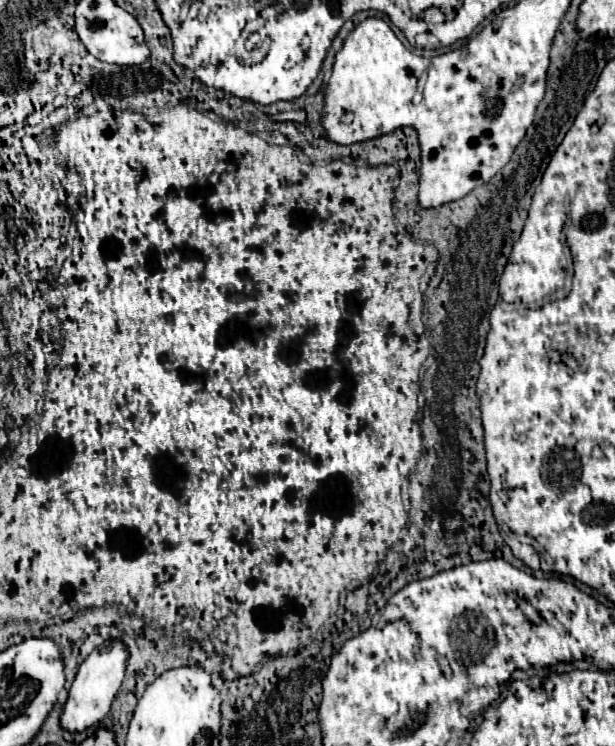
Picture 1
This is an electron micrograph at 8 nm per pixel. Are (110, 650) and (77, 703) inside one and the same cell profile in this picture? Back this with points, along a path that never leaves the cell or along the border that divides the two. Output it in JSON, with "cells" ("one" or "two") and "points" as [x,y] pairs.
{"cells":"one","points":[[93,676]]}

